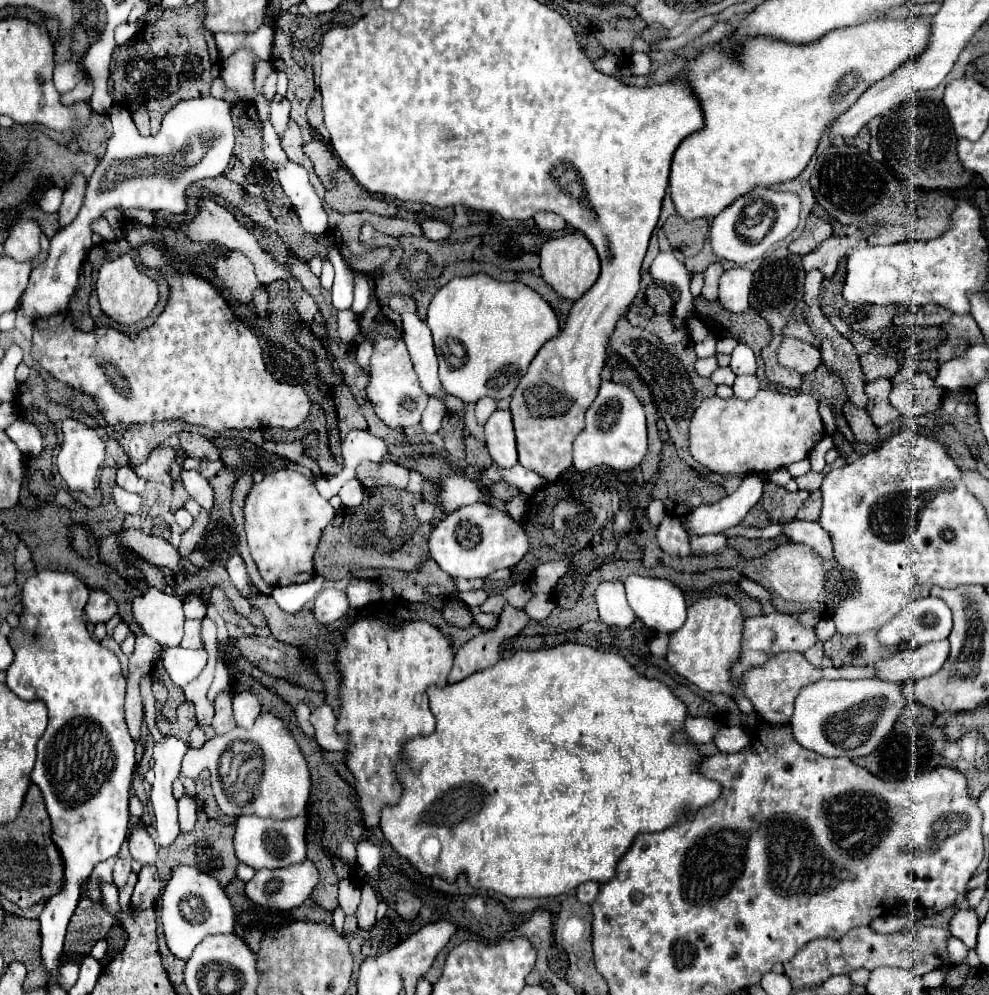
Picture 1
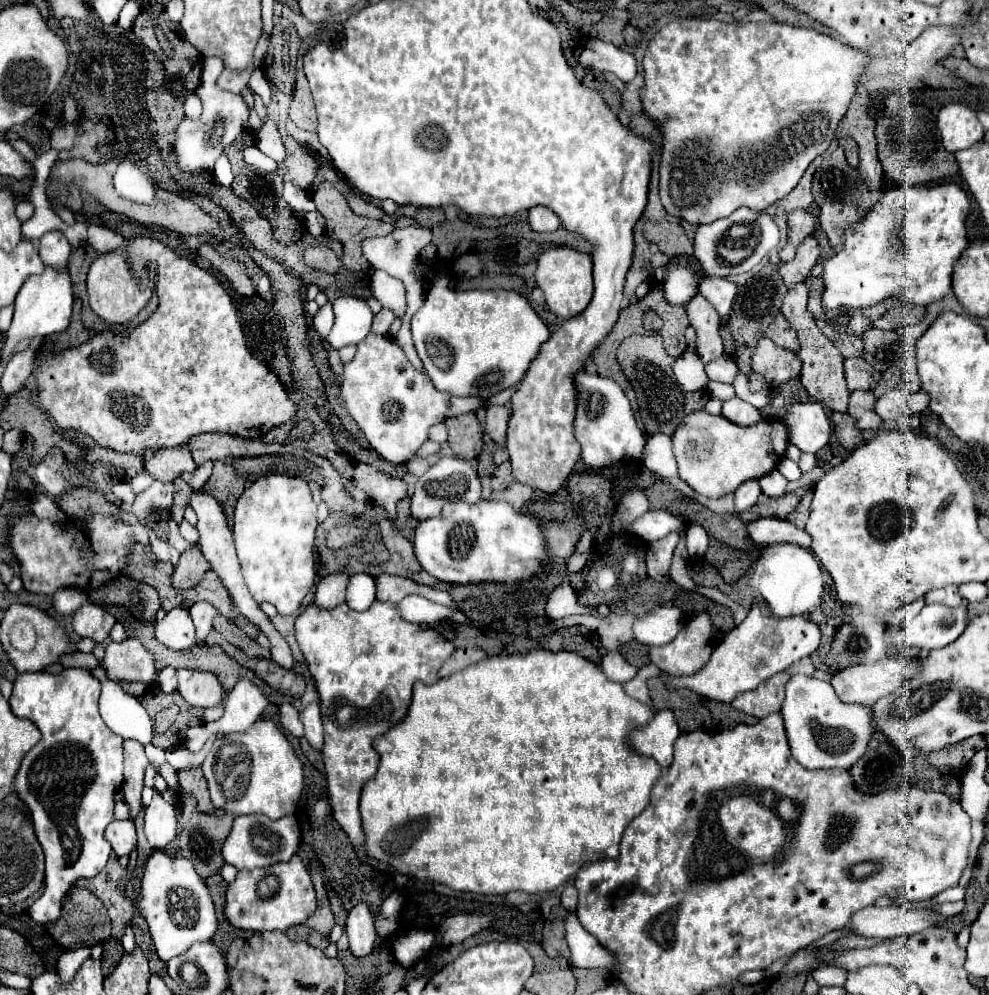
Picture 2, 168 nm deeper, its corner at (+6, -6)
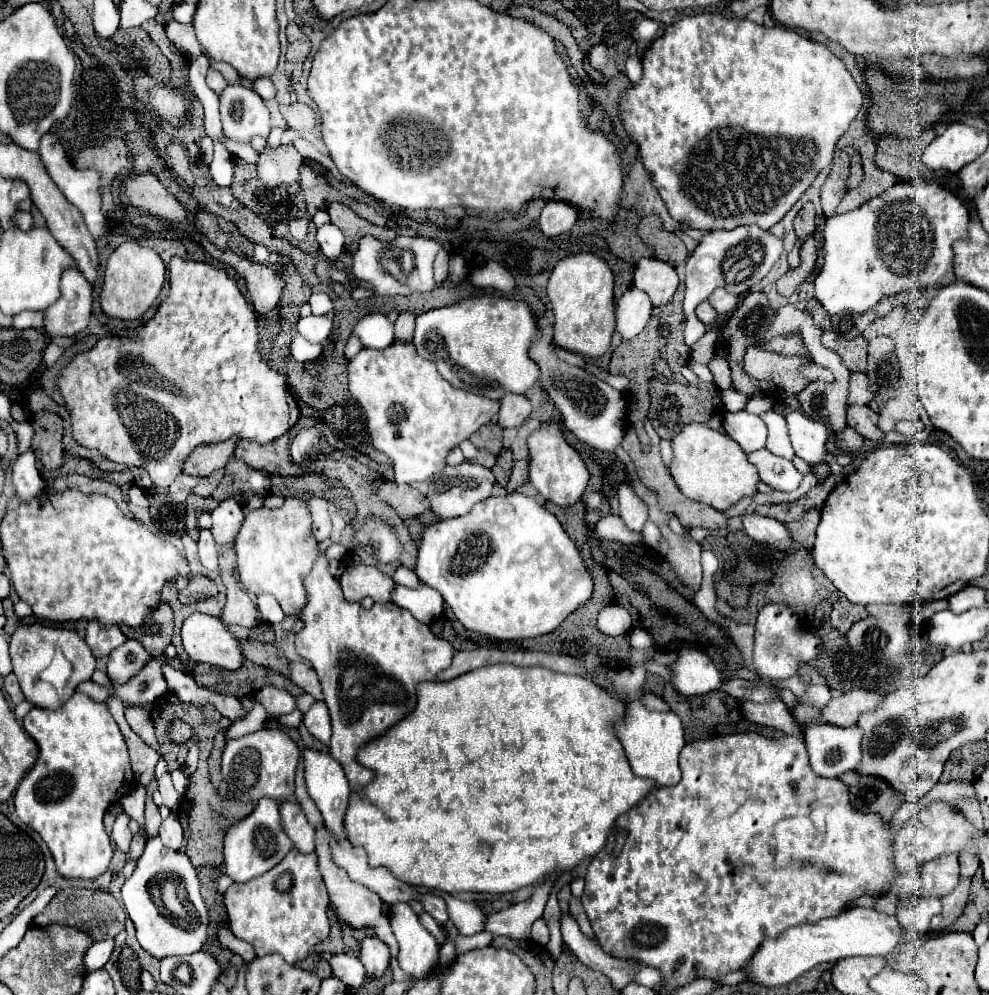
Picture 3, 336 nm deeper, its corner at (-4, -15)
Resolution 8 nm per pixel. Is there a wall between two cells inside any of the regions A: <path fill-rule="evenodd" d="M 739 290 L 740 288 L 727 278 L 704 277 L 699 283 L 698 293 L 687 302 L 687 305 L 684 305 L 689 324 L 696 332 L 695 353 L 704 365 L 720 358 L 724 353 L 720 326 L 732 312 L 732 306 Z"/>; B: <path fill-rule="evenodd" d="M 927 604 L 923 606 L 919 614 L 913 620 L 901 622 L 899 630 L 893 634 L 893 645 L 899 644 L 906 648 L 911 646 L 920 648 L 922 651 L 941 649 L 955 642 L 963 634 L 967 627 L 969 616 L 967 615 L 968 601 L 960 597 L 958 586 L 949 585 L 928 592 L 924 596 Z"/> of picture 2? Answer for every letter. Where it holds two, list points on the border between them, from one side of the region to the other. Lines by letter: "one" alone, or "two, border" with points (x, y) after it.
A: two, border (698, 293), (710, 303), (723, 320)
B: two, border (927, 604), (940, 602), (951, 606), (959, 604), (966, 606)

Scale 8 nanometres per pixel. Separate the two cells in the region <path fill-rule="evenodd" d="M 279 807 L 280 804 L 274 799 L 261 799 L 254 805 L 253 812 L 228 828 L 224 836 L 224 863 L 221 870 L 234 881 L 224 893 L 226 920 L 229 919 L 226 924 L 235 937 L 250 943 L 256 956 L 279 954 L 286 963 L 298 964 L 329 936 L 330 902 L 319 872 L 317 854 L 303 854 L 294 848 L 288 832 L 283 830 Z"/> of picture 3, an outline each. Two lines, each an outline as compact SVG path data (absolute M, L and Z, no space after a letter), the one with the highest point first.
M263 798L254 805L253 812L249 816L245 816L245 819L228 828L224 836L224 863L221 870L223 874L229 875L234 882L245 883L266 874L267 871L271 871L273 867L282 863L285 856L290 854L291 849L294 848L294 843L289 839L288 832L283 830L279 807L280 804L276 800Z
M296 848L291 849L282 863L273 867L271 871L250 879L245 883L233 882L224 893L226 907L226 921L228 928L235 937L247 941L254 948L256 956L279 954L286 963L298 964L309 954L314 952L314 947L330 932L328 910L330 909L329 895L323 878L319 872L317 854L303 854Z

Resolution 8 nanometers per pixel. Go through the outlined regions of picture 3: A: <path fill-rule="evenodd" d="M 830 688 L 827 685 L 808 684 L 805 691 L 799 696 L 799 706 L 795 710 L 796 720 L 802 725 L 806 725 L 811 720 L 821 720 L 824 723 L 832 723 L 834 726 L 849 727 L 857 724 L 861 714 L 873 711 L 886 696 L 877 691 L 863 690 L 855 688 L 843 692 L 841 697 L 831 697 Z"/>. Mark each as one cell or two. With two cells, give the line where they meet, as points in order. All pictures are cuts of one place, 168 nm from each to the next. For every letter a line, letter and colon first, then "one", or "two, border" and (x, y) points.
A: two, border (831, 697), (821, 709), (817, 709), (813, 705), (802, 701), (800, 702)

